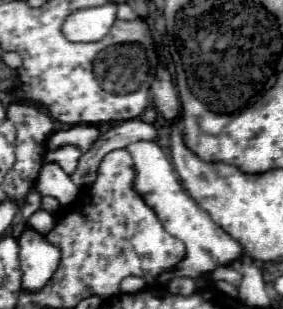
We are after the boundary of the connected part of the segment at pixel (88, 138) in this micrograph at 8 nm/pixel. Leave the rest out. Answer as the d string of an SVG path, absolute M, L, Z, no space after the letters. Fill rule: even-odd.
M75 125L63 132L53 132L51 138L47 140L47 148L53 150L53 148L65 146L65 144L77 144L81 148L81 152L87 152L100 135L100 130L94 125Z

